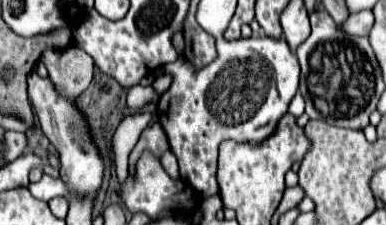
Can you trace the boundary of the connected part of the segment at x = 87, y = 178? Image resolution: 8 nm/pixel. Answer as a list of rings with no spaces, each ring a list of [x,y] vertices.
[[[30,72],[30,76],[28,76],[28,96],[34,104],[42,132],[48,136],[48,140],[60,154],[62,182],[68,186],[72,196],[82,196],[82,198],[92,196],[102,184],[104,164],[102,164],[98,150],[94,148],[94,144],[90,140],[88,124],[86,124],[84,116],[78,112],[74,100],[60,100],[60,96],[56,96],[56,90],[52,88],[52,82],[48,78],[40,78],[36,72]]]

